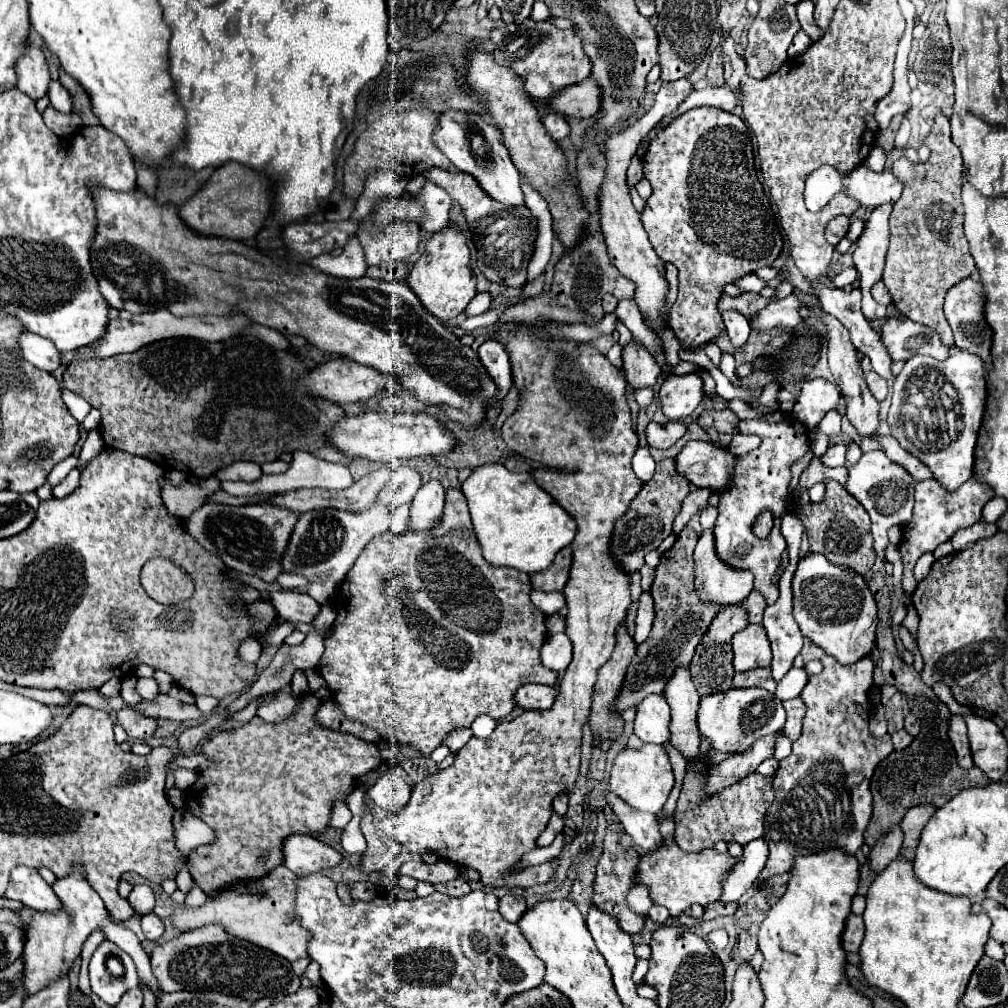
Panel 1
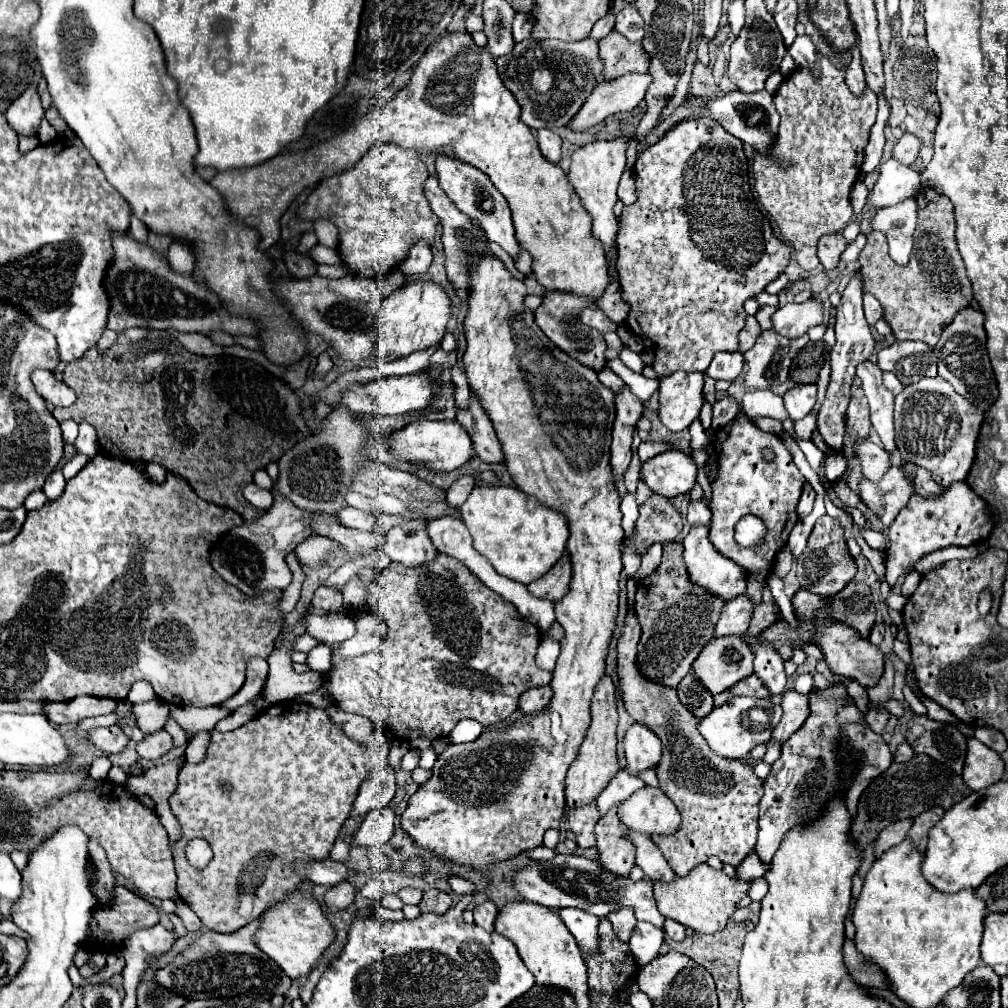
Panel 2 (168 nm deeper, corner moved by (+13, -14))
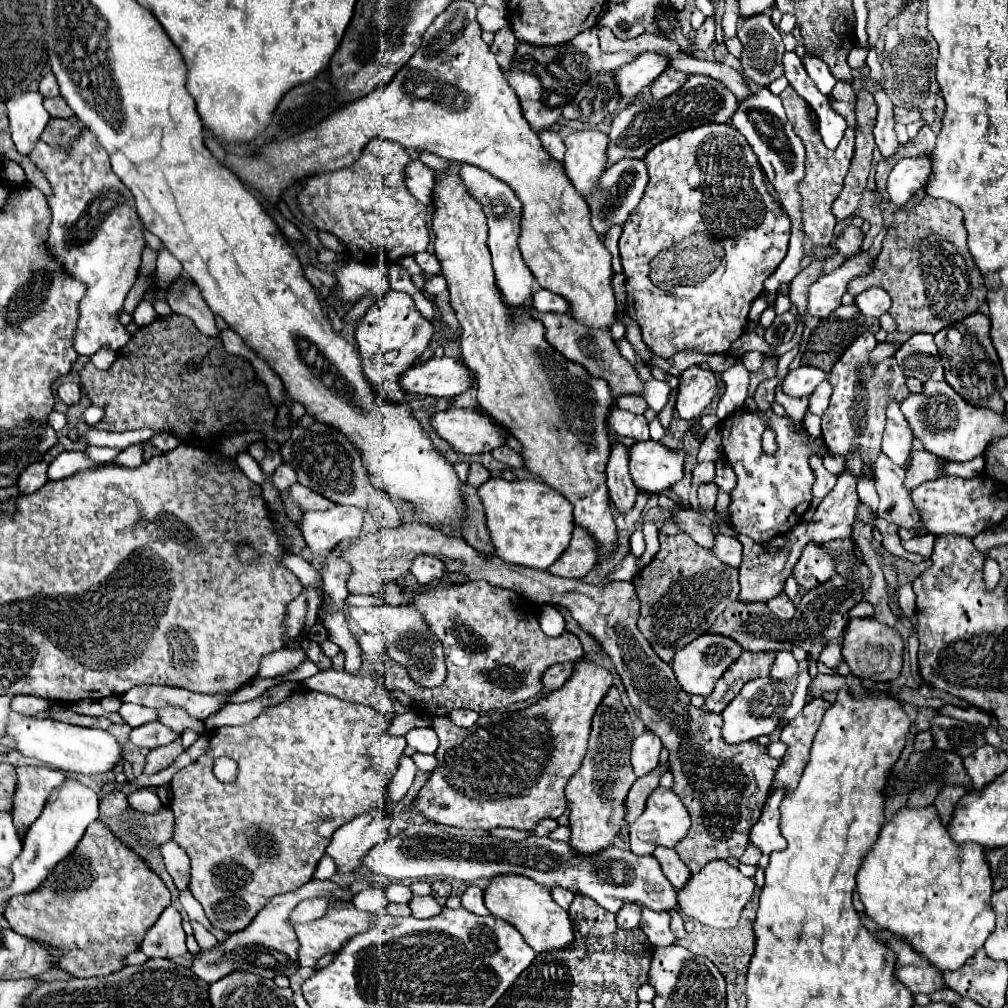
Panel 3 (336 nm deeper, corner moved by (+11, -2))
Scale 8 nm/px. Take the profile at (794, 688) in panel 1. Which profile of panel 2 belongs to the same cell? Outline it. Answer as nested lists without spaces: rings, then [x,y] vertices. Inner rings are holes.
[[[800,674],[796,680],[794,680],[794,690],[798,694],[808,694],[812,690],[814,682],[812,682],[812,676],[810,674]]]

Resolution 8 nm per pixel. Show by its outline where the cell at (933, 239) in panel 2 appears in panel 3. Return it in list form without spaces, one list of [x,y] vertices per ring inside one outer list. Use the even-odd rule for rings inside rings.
[[[924,196],[920,204],[896,212],[894,226],[890,226],[884,238],[884,248],[876,258],[874,270],[852,280],[850,294],[858,296],[858,292],[870,286],[878,286],[890,294],[890,316],[896,320],[898,332],[936,334],[978,312],[986,300],[986,284],[966,244],[962,210],[952,202]]]

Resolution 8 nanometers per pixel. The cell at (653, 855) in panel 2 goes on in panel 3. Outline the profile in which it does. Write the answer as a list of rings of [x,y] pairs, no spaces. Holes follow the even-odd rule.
[[[656,848],[654,850],[654,858],[660,862],[660,866],[664,870],[664,876],[672,882],[672,886],[676,890],[682,890],[686,886],[686,882],[690,880],[692,872],[680,860],[678,852],[676,850],[670,850],[670,848]]]

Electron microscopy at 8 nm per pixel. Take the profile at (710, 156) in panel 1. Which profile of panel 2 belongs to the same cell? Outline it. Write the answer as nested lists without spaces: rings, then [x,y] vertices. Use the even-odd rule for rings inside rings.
[[[710,116],[678,122],[636,160],[638,200],[622,210],[616,240],[620,290],[632,308],[626,326],[656,344],[654,370],[658,376],[670,376],[676,370],[704,372],[718,350],[738,350],[738,332],[746,318],[742,304],[788,266],[790,248],[774,236],[768,218],[758,210],[746,170],[742,142]]]

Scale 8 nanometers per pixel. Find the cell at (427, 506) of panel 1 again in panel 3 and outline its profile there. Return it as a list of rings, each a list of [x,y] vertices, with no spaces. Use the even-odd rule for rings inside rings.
[[[418,556],[418,560],[414,560],[410,572],[418,584],[430,584],[432,580],[438,580],[444,576],[444,564],[430,556]]]

